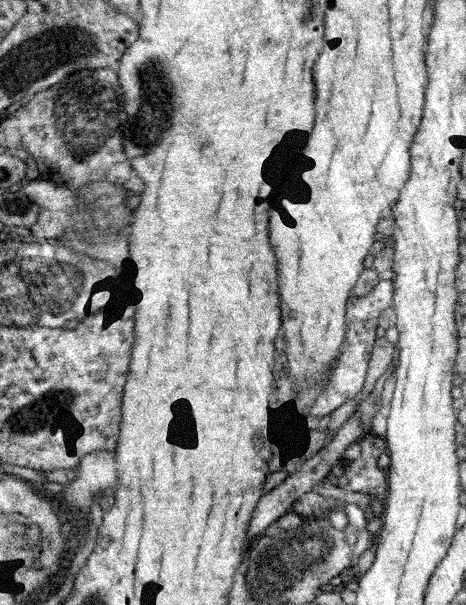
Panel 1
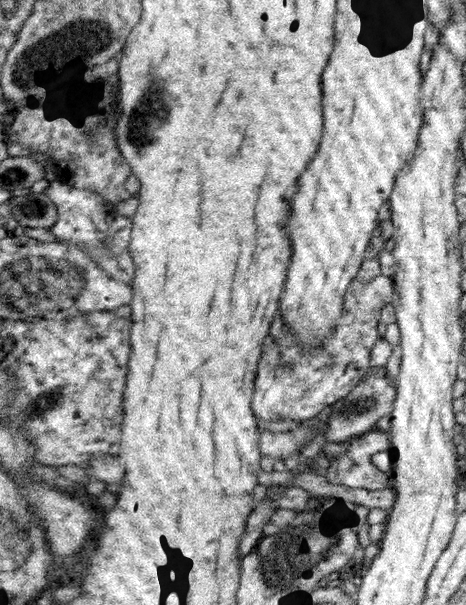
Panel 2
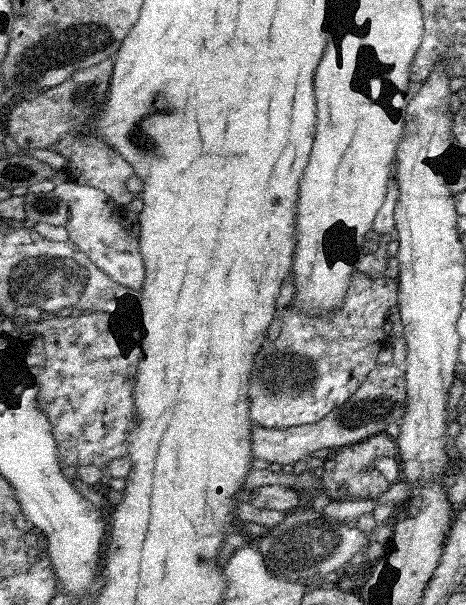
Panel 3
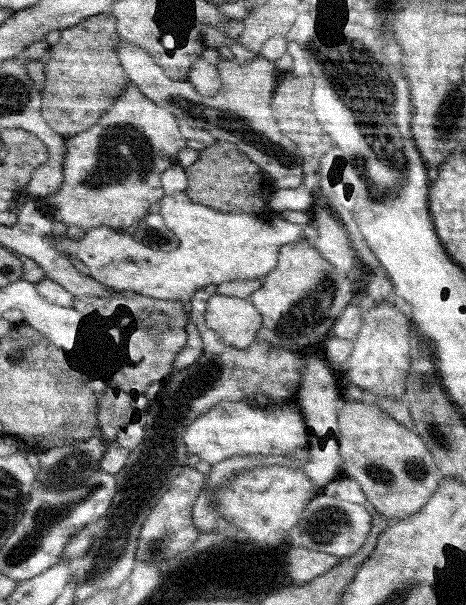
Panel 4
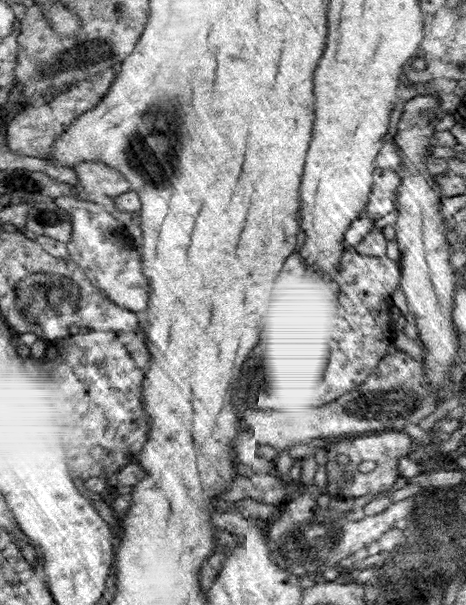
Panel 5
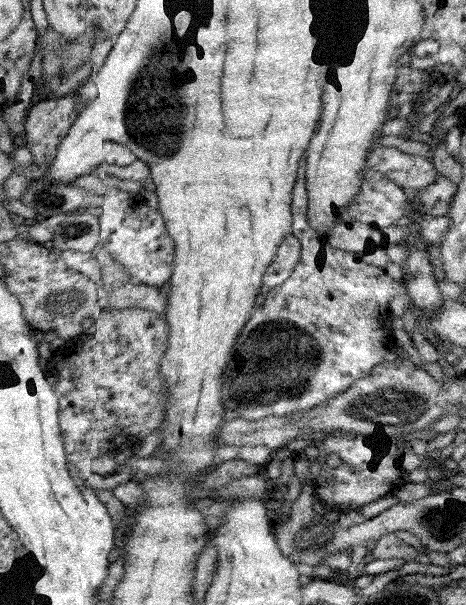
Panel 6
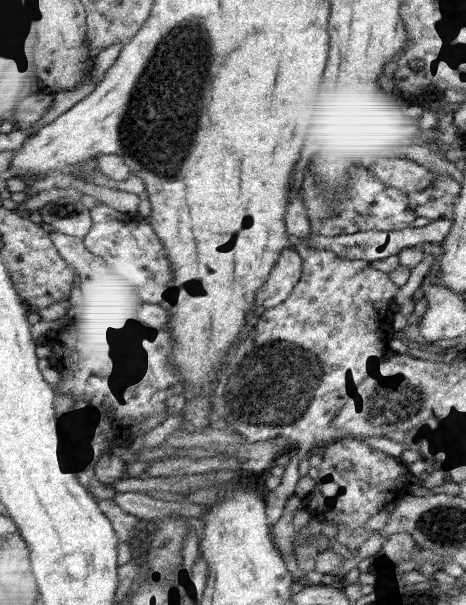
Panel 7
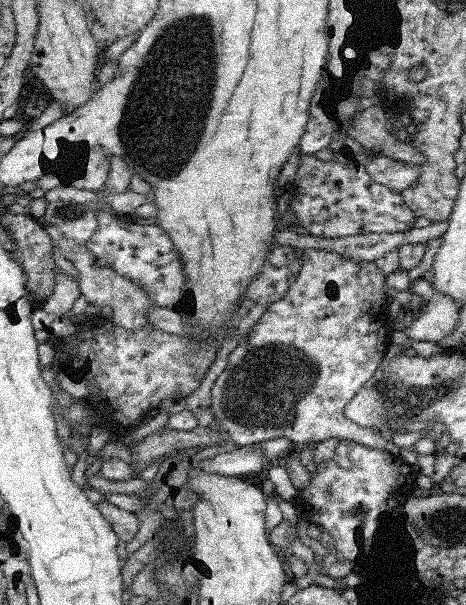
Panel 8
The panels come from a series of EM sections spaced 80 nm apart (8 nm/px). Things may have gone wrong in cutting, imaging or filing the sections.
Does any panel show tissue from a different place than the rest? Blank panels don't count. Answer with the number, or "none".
4

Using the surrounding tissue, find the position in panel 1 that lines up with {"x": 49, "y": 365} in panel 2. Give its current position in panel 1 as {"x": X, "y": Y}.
{"x": 49, "y": 372}

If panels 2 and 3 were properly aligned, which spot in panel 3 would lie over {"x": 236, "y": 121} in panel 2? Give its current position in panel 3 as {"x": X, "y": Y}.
{"x": 232, "y": 120}

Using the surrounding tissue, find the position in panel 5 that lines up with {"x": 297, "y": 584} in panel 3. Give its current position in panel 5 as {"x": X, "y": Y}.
{"x": 297, "y": 583}

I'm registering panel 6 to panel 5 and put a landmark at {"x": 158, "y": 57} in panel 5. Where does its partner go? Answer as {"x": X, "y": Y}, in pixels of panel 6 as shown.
{"x": 144, "y": 36}

